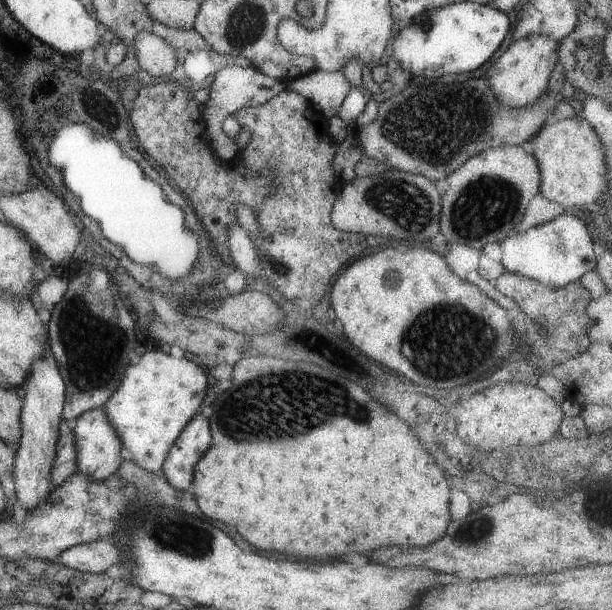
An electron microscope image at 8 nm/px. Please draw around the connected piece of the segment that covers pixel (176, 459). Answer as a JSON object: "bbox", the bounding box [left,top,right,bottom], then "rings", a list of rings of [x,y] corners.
{"bbox":[162,411,210,490],"rings":[[[198,411],[179,432],[162,463],[164,476],[175,489],[190,490],[194,467],[210,443],[208,419]]]}

